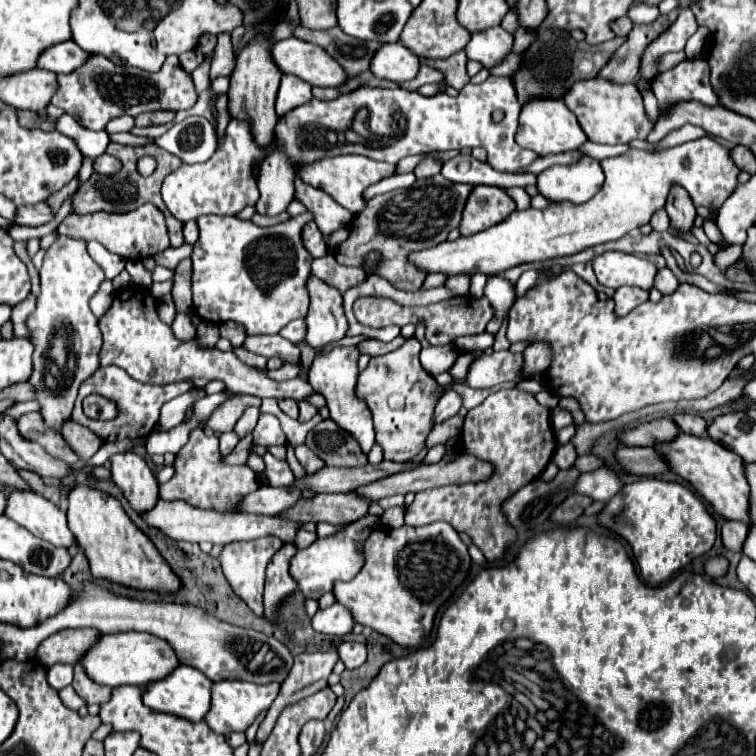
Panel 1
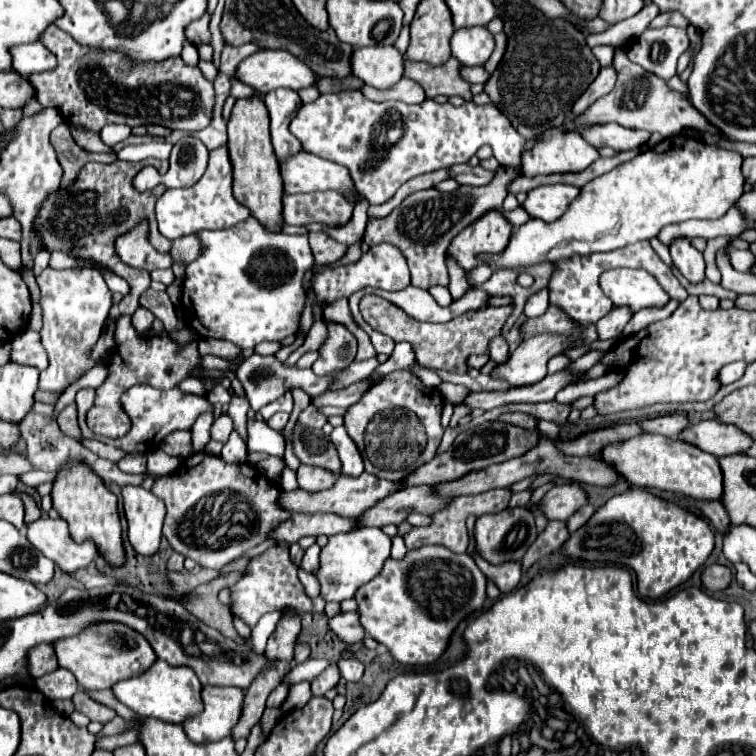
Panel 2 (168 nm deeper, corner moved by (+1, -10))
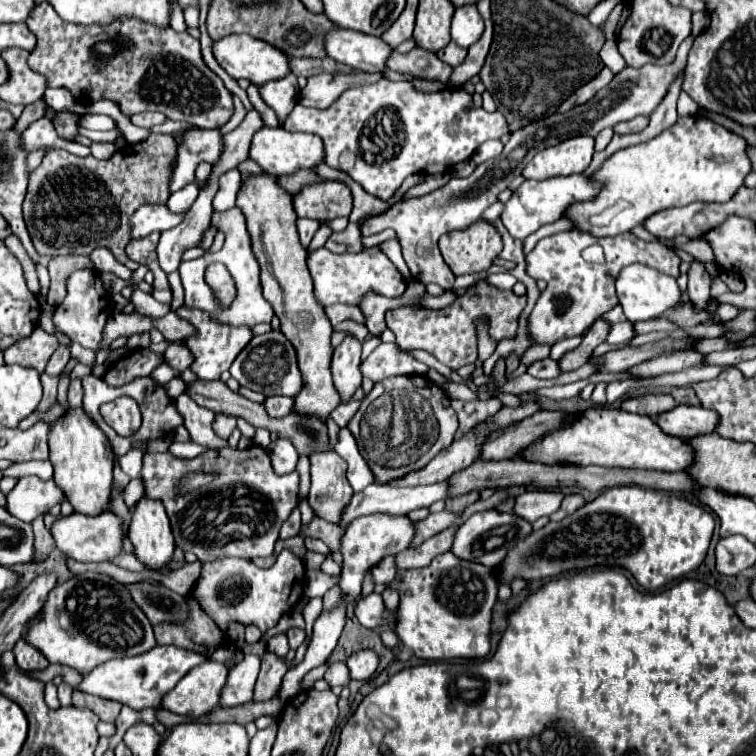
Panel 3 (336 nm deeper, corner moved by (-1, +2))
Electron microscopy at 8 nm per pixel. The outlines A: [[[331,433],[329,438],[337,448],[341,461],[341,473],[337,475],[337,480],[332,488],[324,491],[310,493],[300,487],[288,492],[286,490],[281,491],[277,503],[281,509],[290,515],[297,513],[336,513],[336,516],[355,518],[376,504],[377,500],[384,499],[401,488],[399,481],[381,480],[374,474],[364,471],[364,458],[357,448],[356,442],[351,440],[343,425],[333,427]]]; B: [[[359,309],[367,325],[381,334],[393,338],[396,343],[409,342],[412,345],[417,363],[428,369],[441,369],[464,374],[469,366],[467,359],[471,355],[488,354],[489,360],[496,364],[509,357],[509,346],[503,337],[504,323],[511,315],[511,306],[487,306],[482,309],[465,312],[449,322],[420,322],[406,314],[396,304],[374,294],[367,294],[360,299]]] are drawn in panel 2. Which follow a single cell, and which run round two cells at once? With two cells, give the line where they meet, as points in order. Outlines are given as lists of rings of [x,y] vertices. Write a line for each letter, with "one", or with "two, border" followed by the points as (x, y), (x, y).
A: two, border (364, 471), (357, 476), (340, 473)
B: two, border (502, 335), (494, 336), (490, 340), (488, 343), (488, 353)

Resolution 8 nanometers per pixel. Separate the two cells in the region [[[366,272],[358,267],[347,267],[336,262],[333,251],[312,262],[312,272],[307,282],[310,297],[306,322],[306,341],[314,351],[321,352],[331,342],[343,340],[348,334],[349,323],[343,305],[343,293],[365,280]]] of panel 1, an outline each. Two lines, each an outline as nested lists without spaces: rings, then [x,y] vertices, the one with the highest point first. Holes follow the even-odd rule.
[[[333,251],[313,260],[311,275],[314,278],[320,278],[321,282],[325,282],[332,288],[336,288],[341,295],[349,288],[363,282],[368,276],[362,268],[347,267],[336,262]]]
[[[310,275],[307,282],[310,297],[306,322],[306,341],[314,351],[321,352],[331,342],[343,340],[348,334],[349,323],[343,297],[320,278]]]

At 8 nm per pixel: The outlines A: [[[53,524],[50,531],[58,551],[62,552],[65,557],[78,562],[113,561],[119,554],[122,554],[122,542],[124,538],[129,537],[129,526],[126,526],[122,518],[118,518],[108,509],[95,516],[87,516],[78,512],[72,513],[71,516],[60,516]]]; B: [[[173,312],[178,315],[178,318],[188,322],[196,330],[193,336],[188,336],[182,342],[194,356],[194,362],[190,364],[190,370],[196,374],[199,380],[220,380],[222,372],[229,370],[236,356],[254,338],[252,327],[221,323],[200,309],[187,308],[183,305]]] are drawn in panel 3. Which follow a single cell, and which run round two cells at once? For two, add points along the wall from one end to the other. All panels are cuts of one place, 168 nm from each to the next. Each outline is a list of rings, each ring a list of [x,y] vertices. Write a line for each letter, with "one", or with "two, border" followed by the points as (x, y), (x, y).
A: one
B: one

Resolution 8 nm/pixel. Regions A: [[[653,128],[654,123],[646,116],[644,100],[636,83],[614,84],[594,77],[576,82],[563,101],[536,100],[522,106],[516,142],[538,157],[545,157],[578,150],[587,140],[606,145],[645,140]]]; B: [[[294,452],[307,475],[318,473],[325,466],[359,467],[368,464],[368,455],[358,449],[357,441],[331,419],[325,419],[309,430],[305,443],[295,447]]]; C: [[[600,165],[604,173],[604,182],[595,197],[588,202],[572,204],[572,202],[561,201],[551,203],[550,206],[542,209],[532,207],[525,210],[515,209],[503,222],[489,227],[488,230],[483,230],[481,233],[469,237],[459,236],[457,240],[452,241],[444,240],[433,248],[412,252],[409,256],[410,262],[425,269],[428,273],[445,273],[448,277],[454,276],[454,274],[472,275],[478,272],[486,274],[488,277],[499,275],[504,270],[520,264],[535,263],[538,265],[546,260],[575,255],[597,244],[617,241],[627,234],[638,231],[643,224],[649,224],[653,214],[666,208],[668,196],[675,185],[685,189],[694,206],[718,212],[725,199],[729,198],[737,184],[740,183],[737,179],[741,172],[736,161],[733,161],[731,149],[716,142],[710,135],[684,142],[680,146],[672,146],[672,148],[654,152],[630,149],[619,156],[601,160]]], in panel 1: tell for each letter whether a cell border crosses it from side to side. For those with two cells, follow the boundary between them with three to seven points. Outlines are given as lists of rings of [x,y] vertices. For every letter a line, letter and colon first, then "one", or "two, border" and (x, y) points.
A: two, border (563, 101), (575, 115), (580, 128), (588, 139)
B: two, border (303, 443), (318, 455), (326, 465)
C: one

